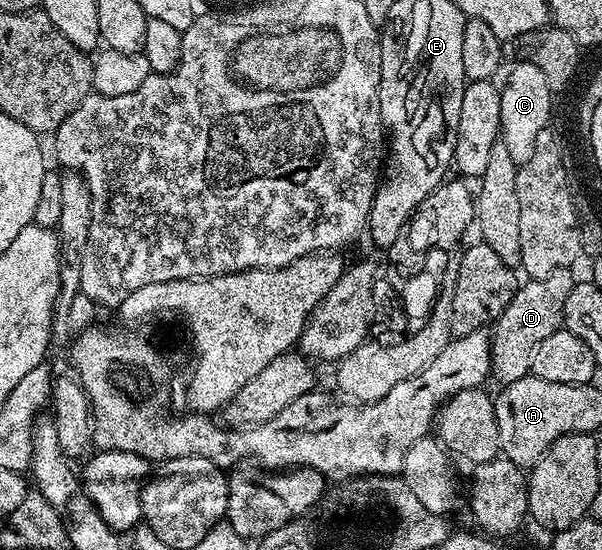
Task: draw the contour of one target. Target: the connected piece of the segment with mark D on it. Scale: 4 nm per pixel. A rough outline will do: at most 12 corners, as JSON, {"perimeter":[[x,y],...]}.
{"perimeter":[[570,268],[524,280],[490,330],[491,377],[528,376],[563,328]]}

